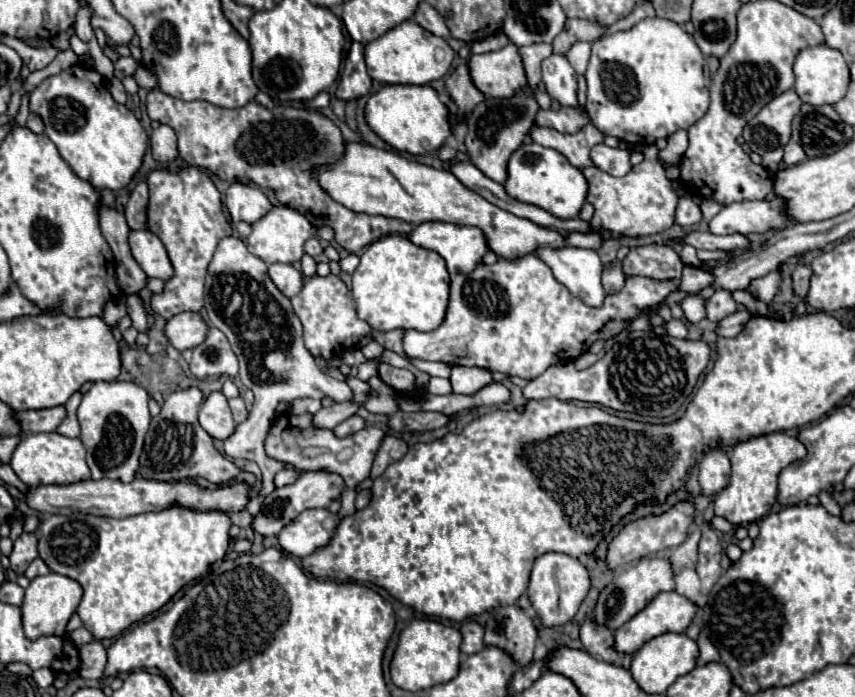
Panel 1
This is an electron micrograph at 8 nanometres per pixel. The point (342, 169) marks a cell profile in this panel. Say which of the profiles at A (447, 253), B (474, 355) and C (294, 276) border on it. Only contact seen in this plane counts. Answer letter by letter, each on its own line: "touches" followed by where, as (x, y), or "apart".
A: touches (458, 224)
B: touches (518, 259)
C: apart

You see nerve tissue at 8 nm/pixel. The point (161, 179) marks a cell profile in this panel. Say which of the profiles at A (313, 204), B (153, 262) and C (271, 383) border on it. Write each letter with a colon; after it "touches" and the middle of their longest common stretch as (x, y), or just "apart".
A: touches (202, 169)
B: touches (166, 252)
C: touches (207, 270)

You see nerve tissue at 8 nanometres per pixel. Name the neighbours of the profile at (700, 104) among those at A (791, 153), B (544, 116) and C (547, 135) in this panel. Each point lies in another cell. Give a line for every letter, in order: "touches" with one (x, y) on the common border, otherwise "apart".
A: apart
B: touches (586, 114)
C: touches (597, 128)

